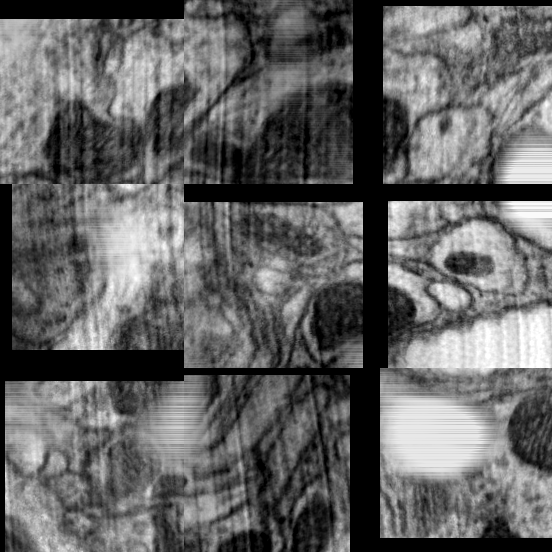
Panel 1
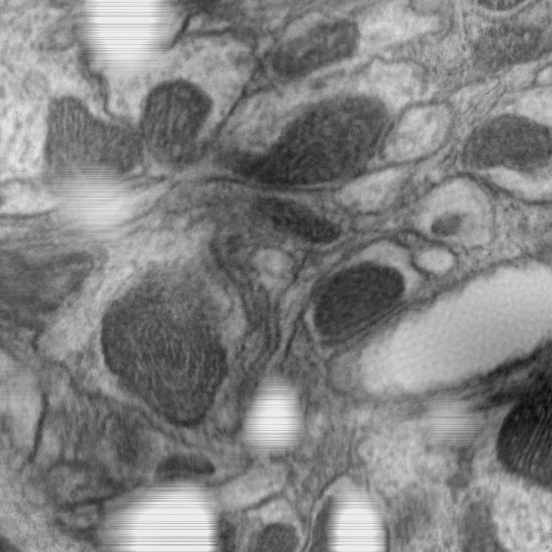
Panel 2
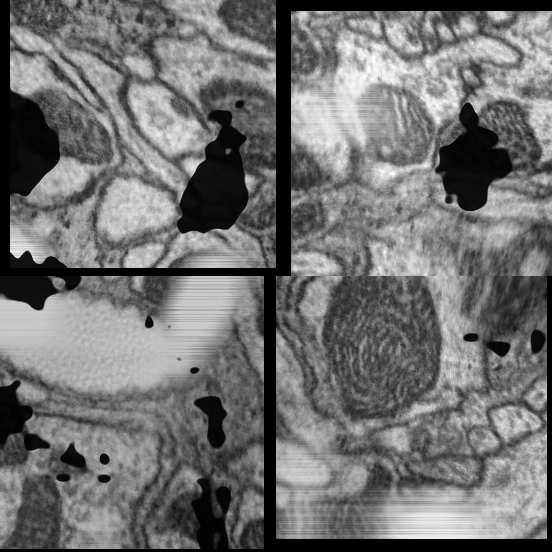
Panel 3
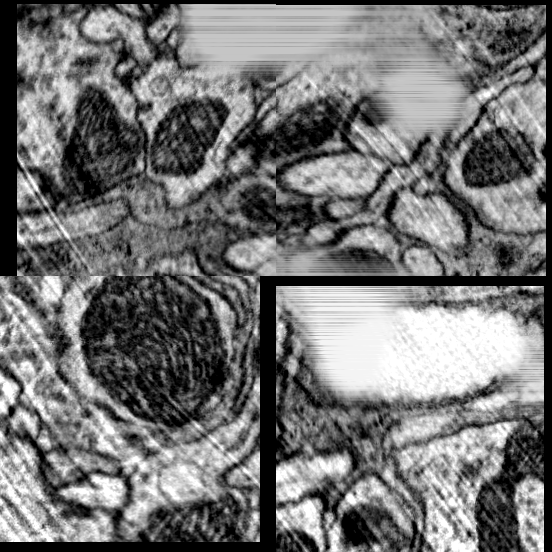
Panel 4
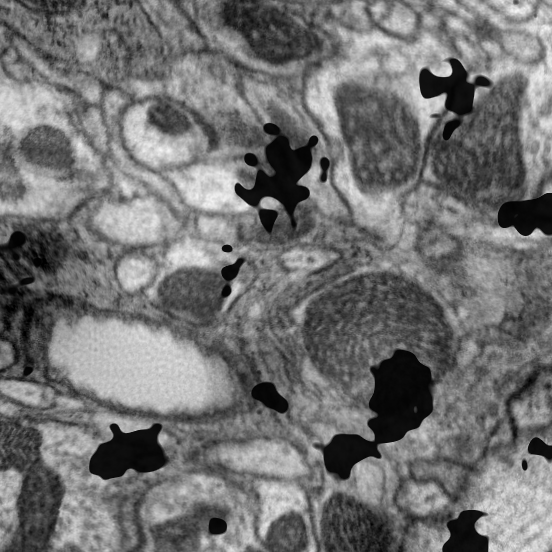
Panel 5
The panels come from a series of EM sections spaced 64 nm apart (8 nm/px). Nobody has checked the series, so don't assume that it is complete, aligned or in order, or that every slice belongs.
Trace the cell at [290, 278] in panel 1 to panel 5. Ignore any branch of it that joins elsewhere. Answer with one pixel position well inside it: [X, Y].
[298, 258]

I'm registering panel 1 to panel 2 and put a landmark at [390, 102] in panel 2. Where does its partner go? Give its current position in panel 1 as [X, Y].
[406, 104]

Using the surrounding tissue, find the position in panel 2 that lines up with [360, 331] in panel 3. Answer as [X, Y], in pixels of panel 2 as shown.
[188, 332]

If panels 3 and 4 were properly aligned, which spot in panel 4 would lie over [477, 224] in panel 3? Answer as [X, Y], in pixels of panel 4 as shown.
[106, 236]

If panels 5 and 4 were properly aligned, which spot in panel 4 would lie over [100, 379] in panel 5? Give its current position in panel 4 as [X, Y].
[459, 373]

